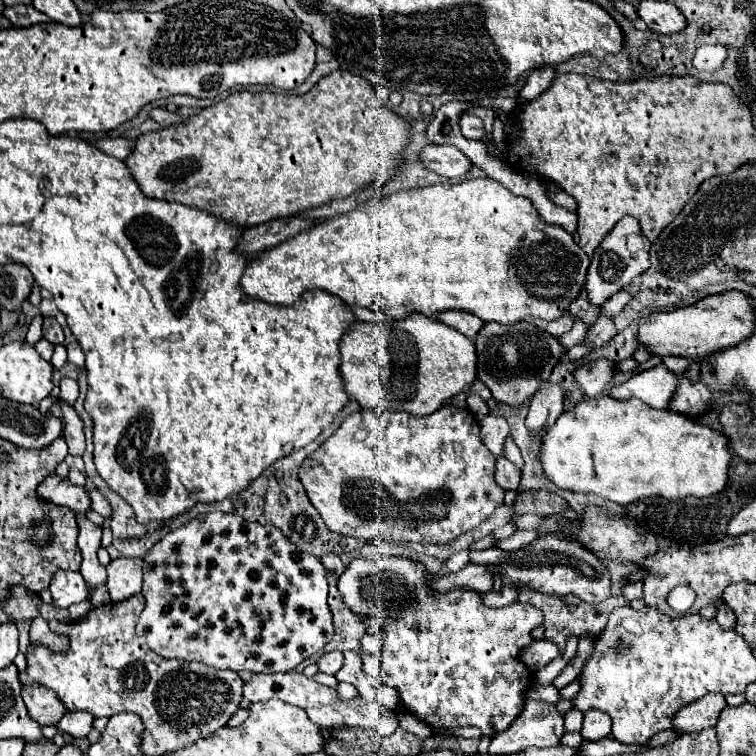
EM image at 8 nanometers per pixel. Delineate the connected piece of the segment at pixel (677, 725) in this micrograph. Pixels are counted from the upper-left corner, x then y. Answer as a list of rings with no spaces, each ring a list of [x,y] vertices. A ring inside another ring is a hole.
[[[708,695],[696,701],[696,705],[688,705],[688,709],[680,709],[674,721],[674,729],[680,733],[702,731],[706,727],[716,727],[722,709],[726,707],[726,699],[722,695]]]

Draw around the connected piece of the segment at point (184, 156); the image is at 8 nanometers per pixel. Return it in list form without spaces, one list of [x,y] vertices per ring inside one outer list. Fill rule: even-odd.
[[[334,71],[328,77],[322,77],[314,89],[310,89],[306,95],[282,95],[282,93],[270,93],[270,91],[260,91],[260,93],[232,93],[228,99],[210,105],[206,109],[202,109],[198,115],[186,119],[184,123],[178,125],[170,125],[166,129],[160,131],[150,131],[150,133],[142,133],[136,143],[132,153],[124,159],[126,167],[130,169],[132,177],[136,179],[136,183],[140,185],[140,191],[146,197],[154,197],[154,199],[164,199],[170,203],[182,203],[200,211],[206,211],[230,225],[238,225],[238,227],[254,227],[258,223],[266,223],[274,217],[284,217],[284,215],[294,215],[298,211],[304,209],[312,209],[318,207],[322,203],[328,203],[332,199],[340,199],[340,197],[348,197],[358,189],[364,189],[368,183],[380,183],[384,185],[392,175],[394,175],[394,163],[402,157],[398,157],[404,147],[410,141],[410,127],[396,117],[390,109],[386,109],[386,105],[378,99],[376,89],[372,87],[372,83],[364,77],[356,77],[350,71]]]

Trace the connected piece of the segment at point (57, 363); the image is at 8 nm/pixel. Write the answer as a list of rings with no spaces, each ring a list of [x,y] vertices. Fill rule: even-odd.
[[[62,344],[56,345],[50,362],[55,368],[60,369],[65,365],[66,361],[67,361],[66,347]]]

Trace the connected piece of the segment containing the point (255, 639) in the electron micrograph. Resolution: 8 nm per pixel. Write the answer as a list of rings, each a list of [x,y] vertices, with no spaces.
[[[222,511],[206,513],[204,517],[192,519],[190,523],[182,525],[176,531],[170,531],[164,539],[160,539],[158,545],[154,545],[152,551],[144,557],[142,595],[146,599],[146,607],[140,613],[136,633],[146,641],[146,645],[154,653],[158,653],[164,659],[178,659],[180,657],[184,661],[200,661],[200,663],[206,663],[214,669],[232,669],[236,673],[240,673],[240,671],[286,673],[286,671],[296,669],[304,659],[318,653],[334,635],[332,615],[330,615],[330,609],[328,609],[328,603],[326,603],[328,583],[326,583],[324,565],[316,557],[300,551],[292,541],[288,541],[288,537],[284,537],[284,533],[280,533],[280,529],[276,529],[272,525],[260,525],[260,523],[244,521],[236,513],[222,513]]]

